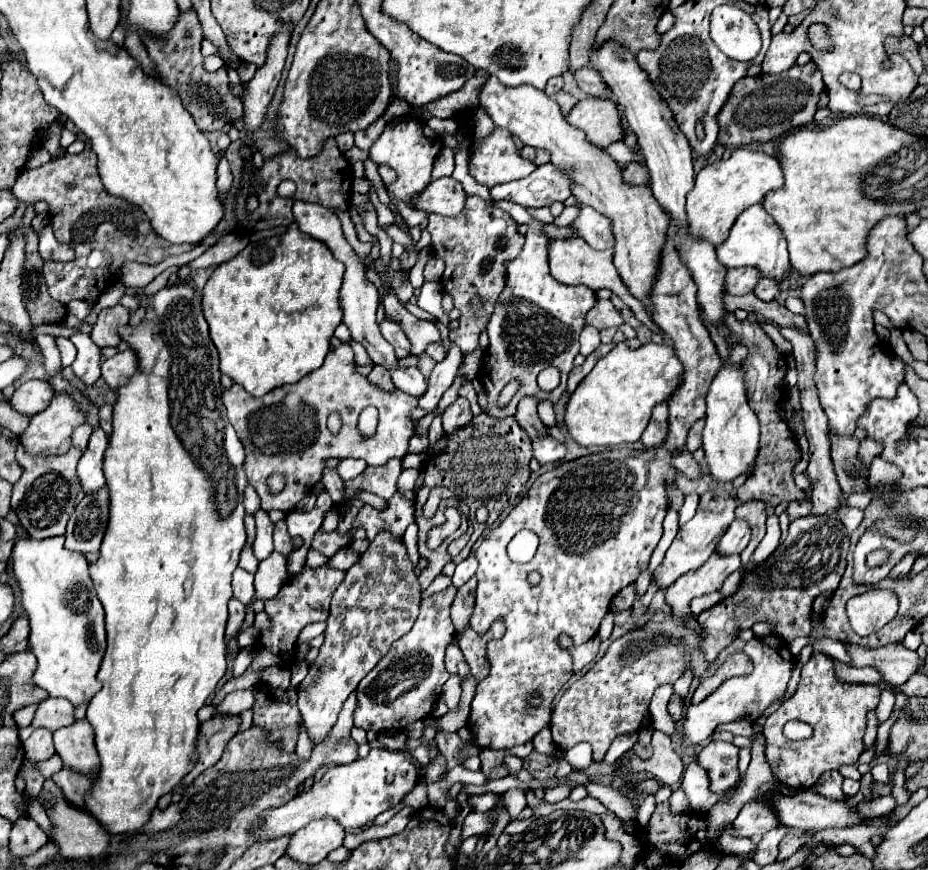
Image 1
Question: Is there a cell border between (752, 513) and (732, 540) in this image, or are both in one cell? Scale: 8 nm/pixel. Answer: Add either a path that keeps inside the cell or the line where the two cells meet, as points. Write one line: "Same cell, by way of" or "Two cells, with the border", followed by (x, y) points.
Two cells, with the border (735, 519), (745, 520), (749, 529), (751, 529), (749, 544), (740, 555)

